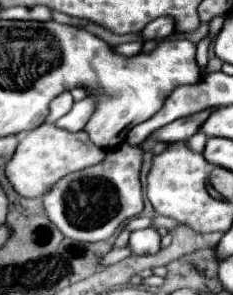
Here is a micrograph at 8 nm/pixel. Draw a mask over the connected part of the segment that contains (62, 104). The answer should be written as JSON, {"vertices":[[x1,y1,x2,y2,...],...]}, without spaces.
{"vertices":[[62,92,58,98,54,98,52,102,50,102,50,112,48,112,48,118,44,120,46,124,54,124,58,118,62,118,64,114,68,114,70,112,70,108,72,108,72,96,70,96,70,92]]}

